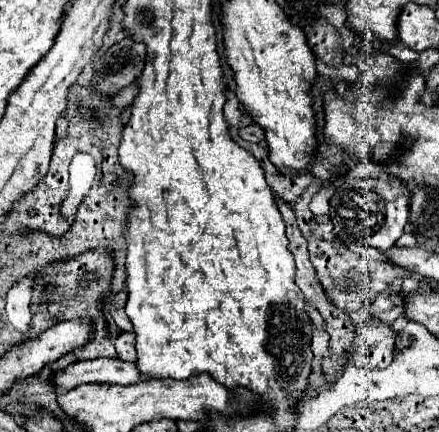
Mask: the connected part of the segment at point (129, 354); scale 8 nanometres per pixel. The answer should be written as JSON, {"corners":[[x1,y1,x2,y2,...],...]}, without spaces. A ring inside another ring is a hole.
{"corners":[[120,333,116,337,116,343,114,343,116,351,118,351,118,357,122,361,134,361,136,357,136,349,134,349,134,333]]}

